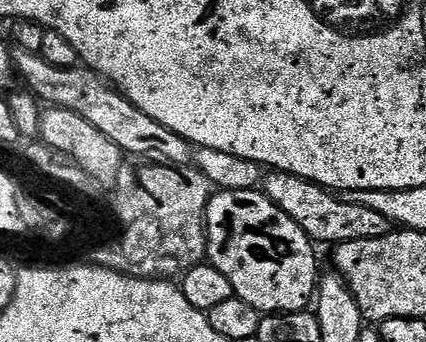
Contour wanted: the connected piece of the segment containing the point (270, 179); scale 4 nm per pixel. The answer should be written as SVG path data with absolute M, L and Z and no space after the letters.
M267 172L264 192L268 200L276 203L276 207L280 207L280 211L295 221L315 243L323 241L329 247L334 247L344 241L380 239L392 231L390 221L384 219L380 211L372 211L372 207L360 207L356 203L340 203L333 192L291 173Z

